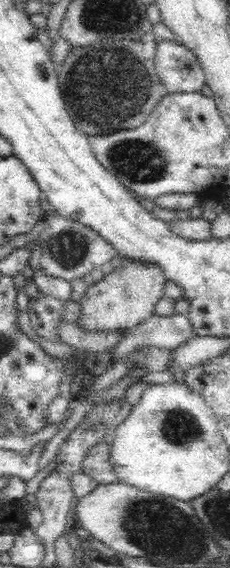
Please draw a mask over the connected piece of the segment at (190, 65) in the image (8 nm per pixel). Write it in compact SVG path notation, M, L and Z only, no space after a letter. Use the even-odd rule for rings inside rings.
M176 40L157 41L153 62L168 93L198 92L206 85L194 53Z

